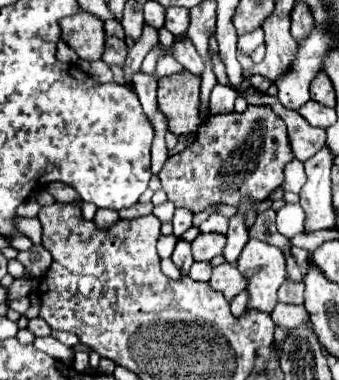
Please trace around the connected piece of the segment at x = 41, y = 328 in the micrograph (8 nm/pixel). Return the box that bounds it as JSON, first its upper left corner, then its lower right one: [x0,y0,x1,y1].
[28,317,52,337]

